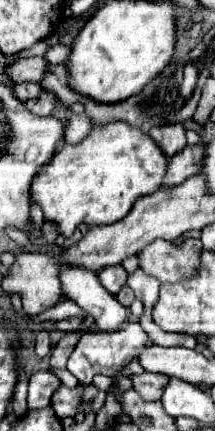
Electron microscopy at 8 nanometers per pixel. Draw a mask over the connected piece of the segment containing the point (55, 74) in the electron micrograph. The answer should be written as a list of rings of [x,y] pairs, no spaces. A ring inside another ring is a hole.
[[[49,66],[47,74],[41,80],[41,86],[45,90],[53,92],[63,104],[69,104],[71,98],[77,96],[77,94],[71,94],[71,90],[67,86],[67,70],[63,66]]]

